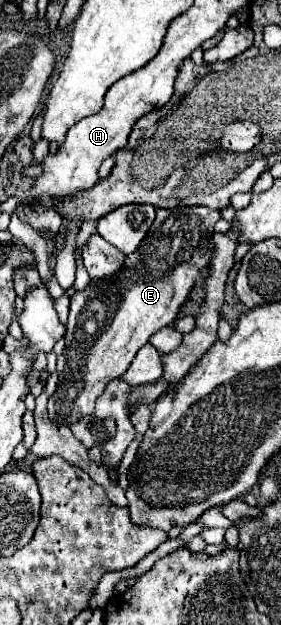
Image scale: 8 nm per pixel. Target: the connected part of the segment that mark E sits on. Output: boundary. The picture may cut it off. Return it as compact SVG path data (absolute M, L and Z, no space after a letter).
M205 206L157 210L157 218L141 246L125 256L123 270L113 278L91 280L85 290L71 296L65 334L67 366L59 374L57 390L49 398L51 422L69 426L81 414L93 414L95 400L103 394L105 386L129 368L137 350L149 342L151 334L175 322L195 280L209 266L213 226L219 218L221 212Z

